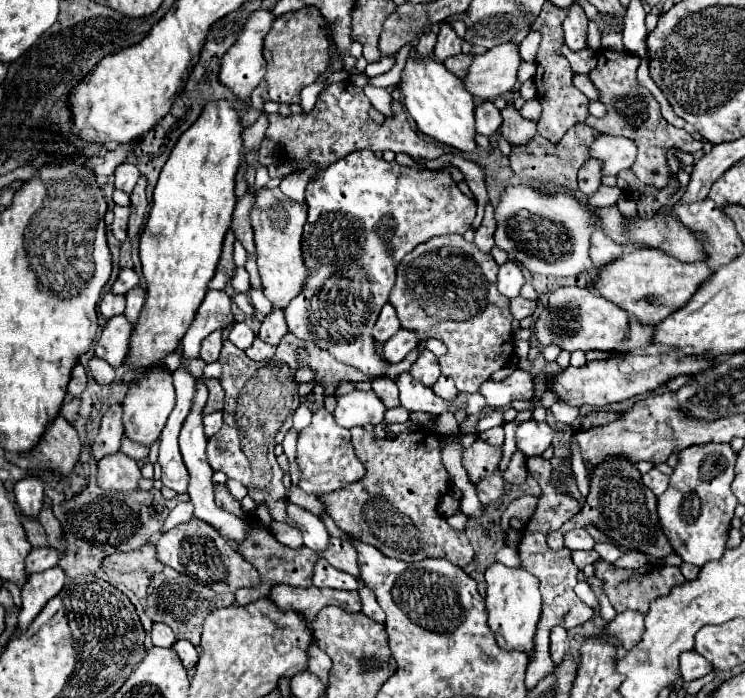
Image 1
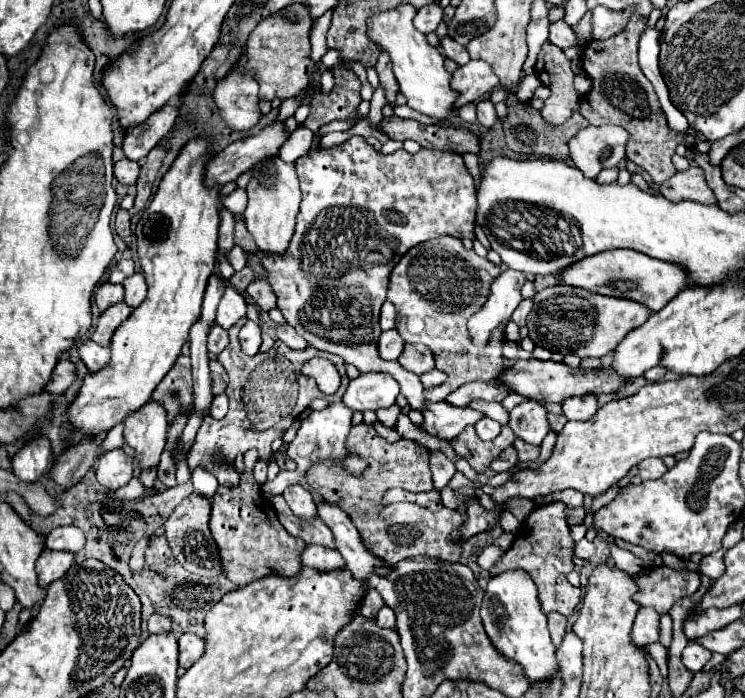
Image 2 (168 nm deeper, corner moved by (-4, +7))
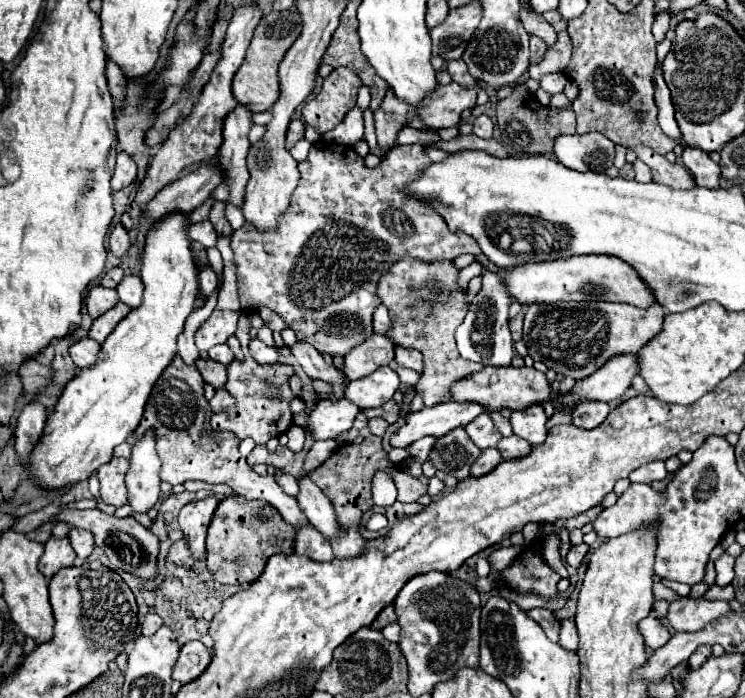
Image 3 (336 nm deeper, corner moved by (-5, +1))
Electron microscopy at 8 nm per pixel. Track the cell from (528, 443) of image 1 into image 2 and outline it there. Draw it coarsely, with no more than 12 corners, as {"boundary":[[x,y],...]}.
{"boundary":[[536,400],[518,404],[508,426],[540,446],[550,432],[546,408]]}

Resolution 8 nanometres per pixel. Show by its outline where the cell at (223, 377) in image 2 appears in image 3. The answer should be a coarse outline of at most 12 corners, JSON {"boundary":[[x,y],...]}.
{"boundary":[[197,358],[195,368],[213,388],[223,388],[227,368],[215,360]]}

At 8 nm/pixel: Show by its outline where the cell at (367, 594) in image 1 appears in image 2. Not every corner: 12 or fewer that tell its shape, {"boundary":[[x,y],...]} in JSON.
{"boundary":[[388,606],[378,612],[376,620],[382,628],[394,628],[396,616]]}

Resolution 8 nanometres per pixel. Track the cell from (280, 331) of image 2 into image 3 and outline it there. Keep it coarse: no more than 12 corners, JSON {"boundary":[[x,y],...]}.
{"boundary":[[311,344],[291,346],[293,356],[313,380],[333,386],[343,398],[347,376],[329,366]]}

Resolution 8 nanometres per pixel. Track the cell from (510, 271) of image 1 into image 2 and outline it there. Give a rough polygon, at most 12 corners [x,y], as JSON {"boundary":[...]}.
{"boundary":[[504,270],[494,280],[486,306],[468,322],[474,342],[486,342],[510,320],[522,300],[526,278]]}

